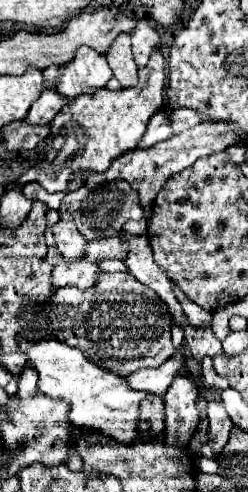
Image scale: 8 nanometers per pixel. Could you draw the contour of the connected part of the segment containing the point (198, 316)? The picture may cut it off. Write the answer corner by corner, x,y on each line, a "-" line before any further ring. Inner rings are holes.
174,284
174,288
176,288
174,294
178,296
180,304
184,306
184,314
186,314
186,318
188,318
190,326
194,326
194,328
208,328
208,326
212,326
214,310
208,310
208,312
206,312
206,308
200,308
200,306
196,306
194,302
190,302
190,298
186,298
176,284

